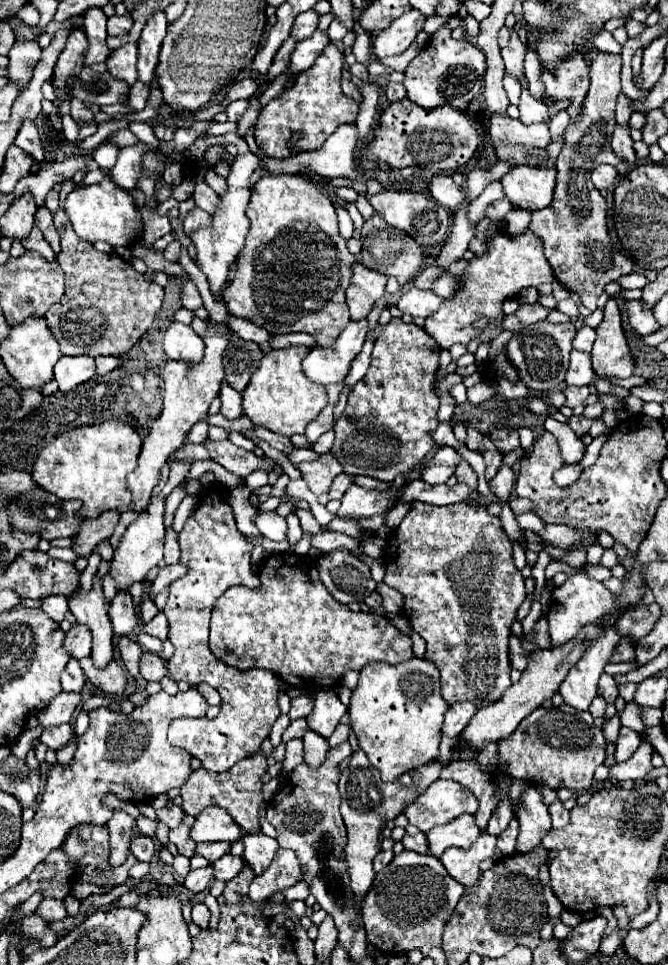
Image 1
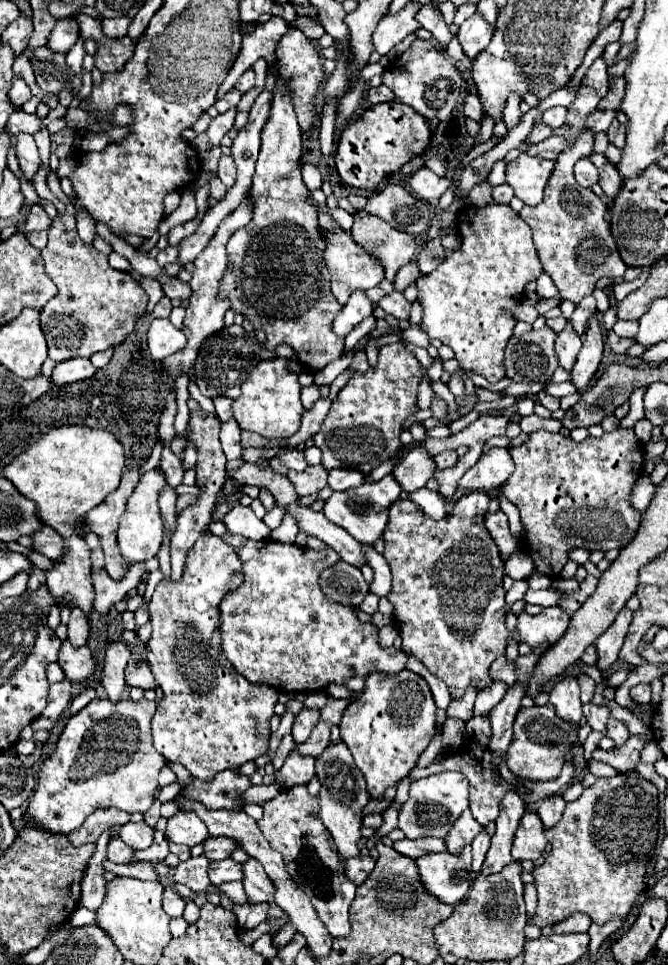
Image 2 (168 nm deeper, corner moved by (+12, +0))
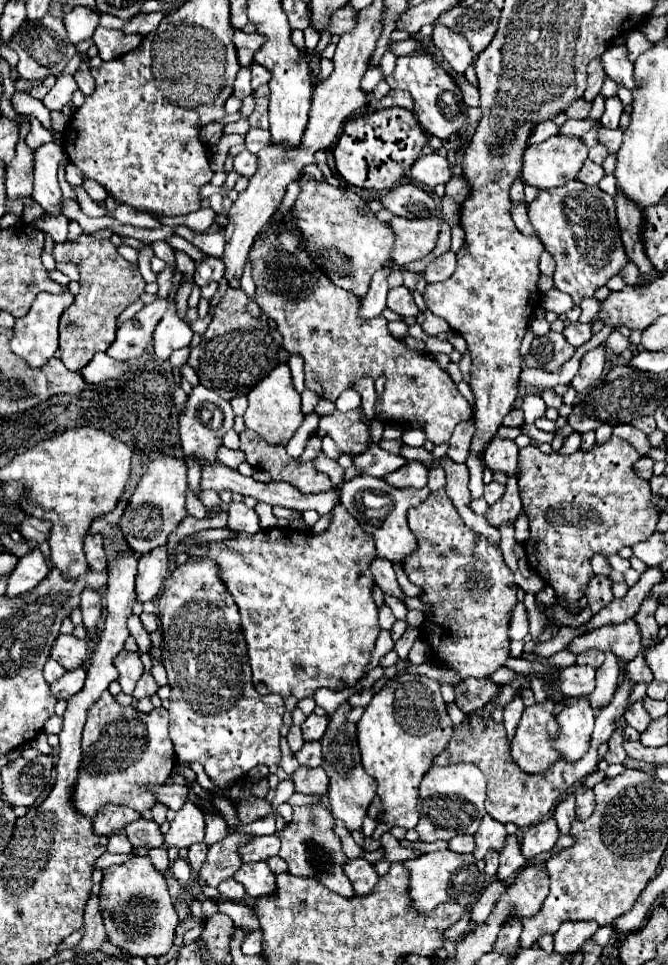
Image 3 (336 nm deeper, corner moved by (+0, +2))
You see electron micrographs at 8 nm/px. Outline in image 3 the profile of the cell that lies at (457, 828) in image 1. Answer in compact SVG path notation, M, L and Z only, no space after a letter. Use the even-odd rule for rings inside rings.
M490 815L482 817L482 823L478 827L478 831L474 833L474 841L476 841L476 849L474 849L474 857L476 859L484 859L488 849L496 849L500 851L504 841L506 841L506 829L500 821L492 819Z

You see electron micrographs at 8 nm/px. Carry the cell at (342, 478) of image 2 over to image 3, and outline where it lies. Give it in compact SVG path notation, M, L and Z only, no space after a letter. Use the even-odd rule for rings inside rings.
M374 449L374 453L362 453L362 457L354 457L354 467L362 475L370 475L378 479L384 479L402 465L406 465L406 459L402 455L392 455L384 449Z

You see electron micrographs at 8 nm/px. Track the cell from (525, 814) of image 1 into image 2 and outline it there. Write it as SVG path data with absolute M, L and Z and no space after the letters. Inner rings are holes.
M526 811L520 819L518 831L514 835L512 845L512 857L516 861L534 861L542 857L542 851L546 849L546 837L544 837L544 825L536 813Z

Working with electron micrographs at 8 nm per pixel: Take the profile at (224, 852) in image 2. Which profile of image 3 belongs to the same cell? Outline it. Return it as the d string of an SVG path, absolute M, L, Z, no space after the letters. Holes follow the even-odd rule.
M254 835L250 837L250 841L238 847L238 855L244 863L264 861L268 857L278 855L278 849L280 849L280 841L276 835Z

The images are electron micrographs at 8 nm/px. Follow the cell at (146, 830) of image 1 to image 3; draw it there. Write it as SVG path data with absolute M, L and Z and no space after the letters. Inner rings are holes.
M146 819L136 821L134 825L128 825L126 835L134 847L160 847L164 843L160 825Z

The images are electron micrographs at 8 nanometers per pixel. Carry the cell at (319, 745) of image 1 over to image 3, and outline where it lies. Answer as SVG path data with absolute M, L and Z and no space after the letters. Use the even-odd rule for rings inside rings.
M298 767L292 775L294 787L298 793L316 793L324 795L328 789L328 777L322 767L308 769L308 767Z

